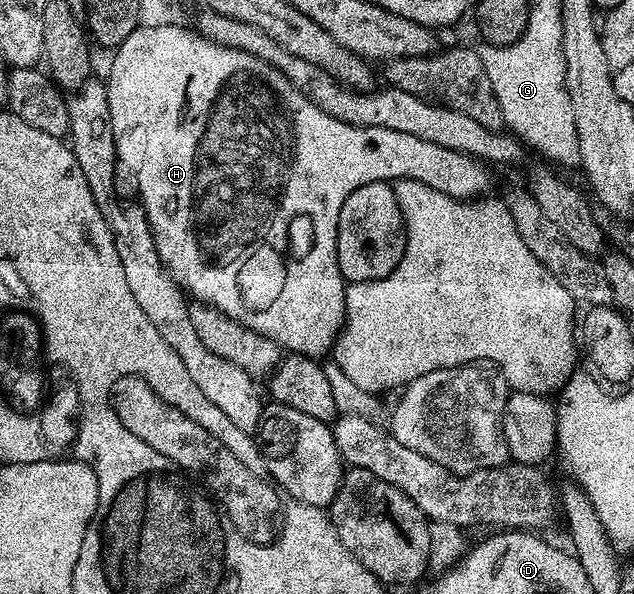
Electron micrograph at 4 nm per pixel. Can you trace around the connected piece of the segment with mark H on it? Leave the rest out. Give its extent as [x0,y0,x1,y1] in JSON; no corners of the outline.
[107,24,490,359]

